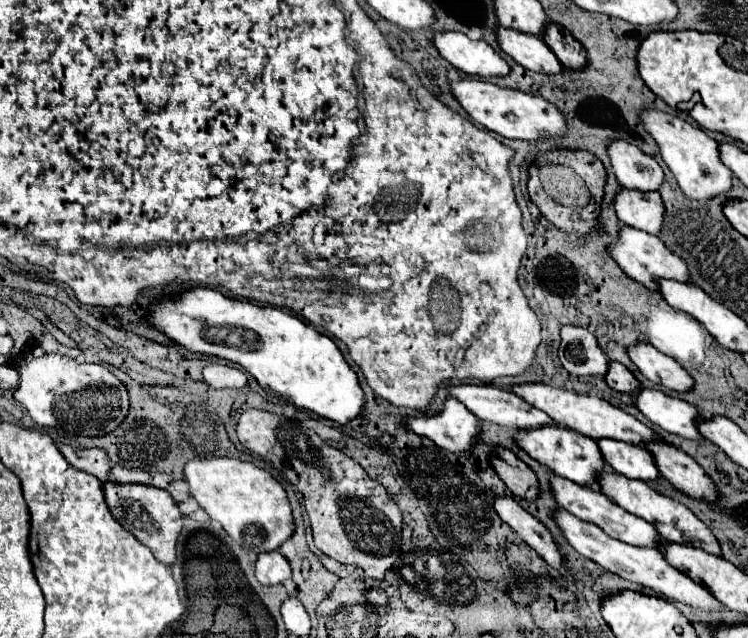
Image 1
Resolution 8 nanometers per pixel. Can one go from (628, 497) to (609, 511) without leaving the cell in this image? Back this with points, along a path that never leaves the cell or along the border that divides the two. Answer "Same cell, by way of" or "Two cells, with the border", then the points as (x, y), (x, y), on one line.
Two cells, with the border (596, 487), (607, 498), (614, 501), (616, 505), (622, 507), (623, 510), (650, 523), (663, 537), (664, 541)

